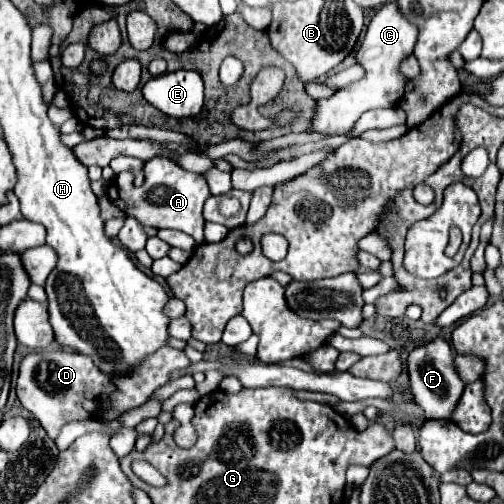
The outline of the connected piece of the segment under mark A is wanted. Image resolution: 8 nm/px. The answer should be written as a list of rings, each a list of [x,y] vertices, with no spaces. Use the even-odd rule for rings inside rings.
[[[153,157],[145,163],[145,183],[137,187],[133,183],[131,173],[119,173],[117,179],[111,181],[107,187],[107,197],[113,201],[121,211],[125,211],[129,217],[137,219],[141,225],[157,227],[157,229],[177,229],[187,235],[191,235],[197,243],[205,243],[203,237],[203,203],[207,197],[211,197],[207,181],[197,175],[181,169],[171,159],[165,157]]]

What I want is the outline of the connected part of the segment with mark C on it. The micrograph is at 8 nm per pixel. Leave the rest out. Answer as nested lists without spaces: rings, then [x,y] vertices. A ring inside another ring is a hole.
[[[387,3],[377,9],[373,15],[369,29],[365,33],[365,39],[361,47],[355,51],[357,65],[365,69],[365,75],[341,87],[331,97],[319,99],[315,105],[315,115],[311,119],[311,125],[307,127],[307,133],[321,133],[321,135],[349,135],[357,123],[357,119],[369,111],[379,107],[395,107],[403,99],[407,77],[399,71],[399,65],[405,57],[413,53],[413,41],[417,41],[417,27],[413,23],[407,23],[403,15],[399,15],[397,3]]]

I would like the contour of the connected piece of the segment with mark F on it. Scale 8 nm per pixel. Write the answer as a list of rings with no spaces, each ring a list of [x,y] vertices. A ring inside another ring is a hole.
[[[437,337],[429,343],[415,347],[407,357],[407,371],[409,371],[415,403],[425,411],[427,419],[449,419],[451,411],[455,409],[455,403],[459,401],[459,395],[463,393],[463,387],[465,387],[465,383],[459,379],[459,375],[453,367],[451,345],[443,337]]]

